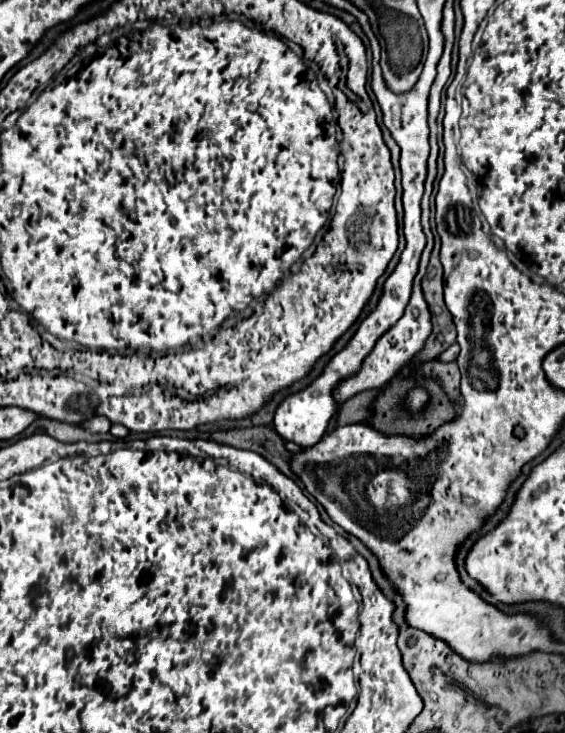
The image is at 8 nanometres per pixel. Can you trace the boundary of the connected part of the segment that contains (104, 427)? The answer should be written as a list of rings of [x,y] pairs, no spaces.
[[[99,415],[98,417],[93,417],[90,421],[82,423],[82,427],[90,429],[92,433],[108,433],[110,431],[110,423],[106,423],[108,419],[106,417]]]

